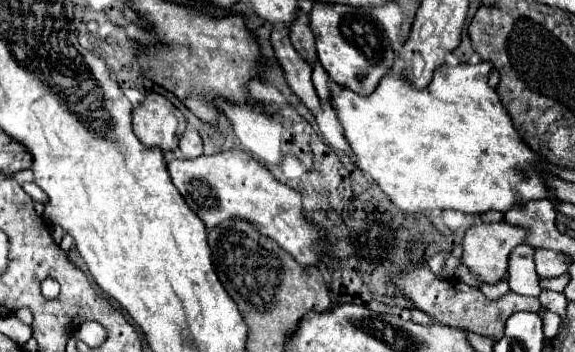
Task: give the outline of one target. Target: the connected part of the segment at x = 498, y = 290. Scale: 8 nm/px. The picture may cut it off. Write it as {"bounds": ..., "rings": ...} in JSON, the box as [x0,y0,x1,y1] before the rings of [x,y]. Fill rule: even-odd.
{"bounds":[480,281,510,300],"rings":[[[500,281],[498,284],[494,285],[482,284],[480,289],[483,294],[490,300],[499,299],[510,291],[508,282],[505,281]]]}

